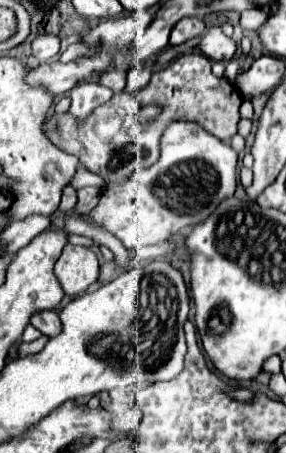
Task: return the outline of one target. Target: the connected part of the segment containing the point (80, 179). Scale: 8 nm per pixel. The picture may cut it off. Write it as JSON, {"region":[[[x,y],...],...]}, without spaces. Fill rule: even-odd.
{"region":[[[78,166],[76,174],[74,174],[74,176],[72,176],[72,180],[70,180],[70,186],[76,190],[88,186],[100,186],[100,178],[98,178],[96,174],[92,174],[92,172],[84,170],[84,166]]]}

